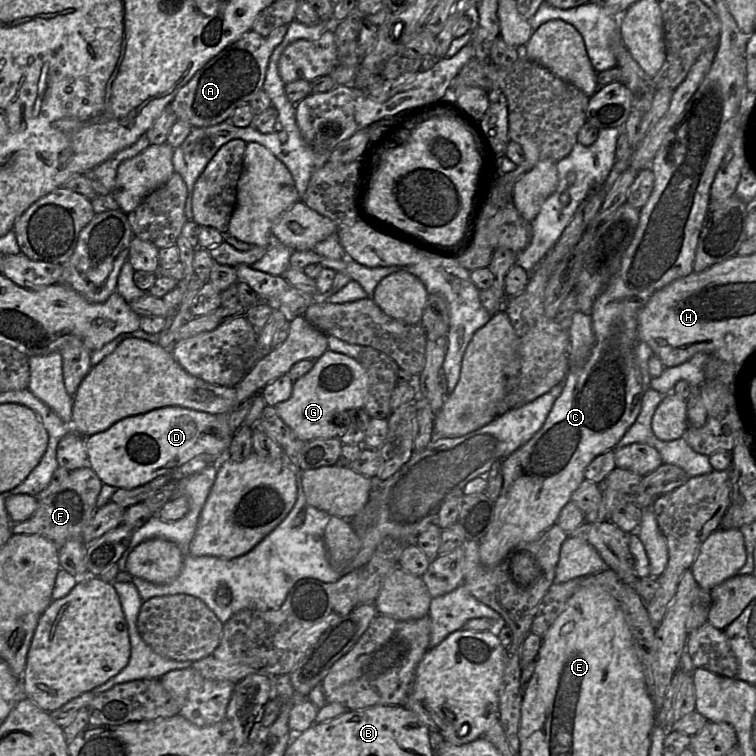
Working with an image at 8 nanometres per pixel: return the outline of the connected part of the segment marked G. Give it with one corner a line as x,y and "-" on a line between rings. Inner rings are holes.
327,349
314,361
312,369
294,381
290,398
275,406
277,415
307,442
313,439
339,438
347,432
347,411
362,409
367,401
369,377
365,368
344,354
-
345,418
345,426
343,419

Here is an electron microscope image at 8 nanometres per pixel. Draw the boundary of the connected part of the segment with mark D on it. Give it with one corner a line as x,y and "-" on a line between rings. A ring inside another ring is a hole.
166,406
123,418
108,429
85,437
88,466
103,484
132,489
174,470
200,455
226,457
235,433
229,427
230,412
210,414
180,406

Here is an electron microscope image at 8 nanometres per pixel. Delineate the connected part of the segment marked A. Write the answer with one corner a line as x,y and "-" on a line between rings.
288,25
278,26
266,36
250,30
210,59
179,89
169,104
177,120
188,123
192,128
213,126
229,120
236,108
248,104
263,88
269,58
282,42
287,28

